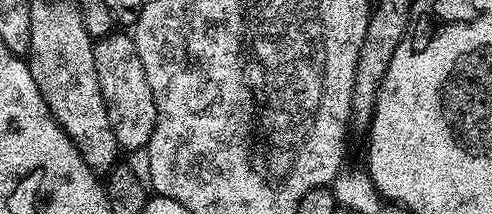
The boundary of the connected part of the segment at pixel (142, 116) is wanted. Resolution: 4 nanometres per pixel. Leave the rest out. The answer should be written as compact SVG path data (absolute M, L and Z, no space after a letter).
M118 35L103 36L95 43L96 78L100 78L100 94L104 94L108 122L112 122L112 130L118 139L119 149L142 150L150 143L152 130L158 125L156 98L152 98L152 86L148 86L148 74L144 74L144 62L140 62L140 54L136 54L133 35Z

